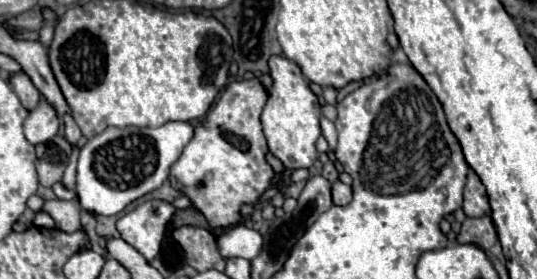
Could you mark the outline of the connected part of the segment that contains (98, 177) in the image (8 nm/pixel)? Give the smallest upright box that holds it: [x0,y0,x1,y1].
[77,122,193,216]

